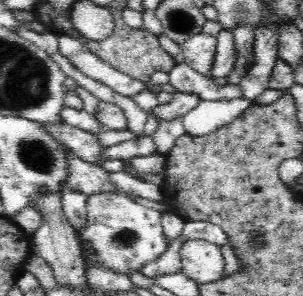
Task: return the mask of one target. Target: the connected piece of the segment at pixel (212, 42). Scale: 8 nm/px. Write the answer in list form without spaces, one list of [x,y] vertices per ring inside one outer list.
[[[204,33],[194,35],[181,44],[186,64],[198,71],[206,80],[213,79],[212,69],[214,68],[216,47],[216,35]]]

